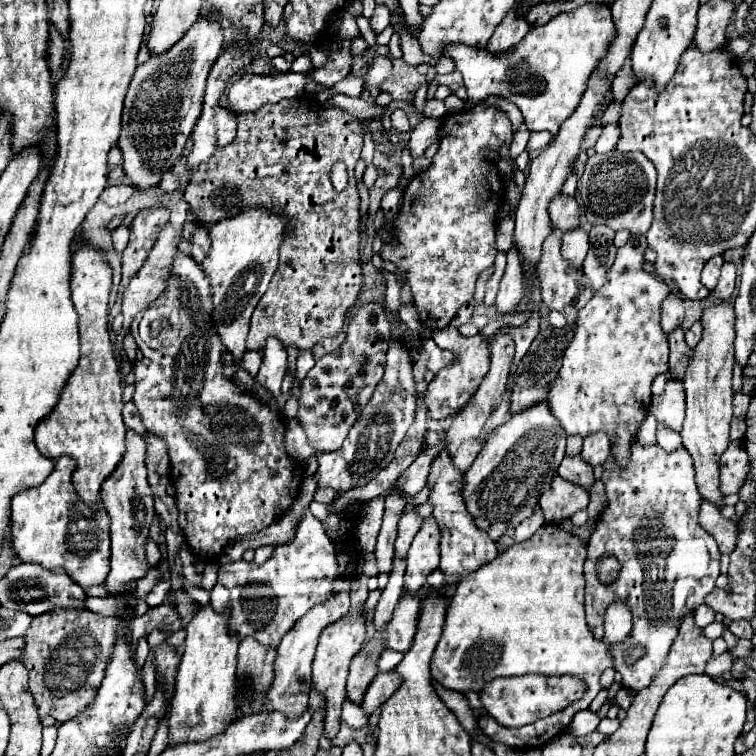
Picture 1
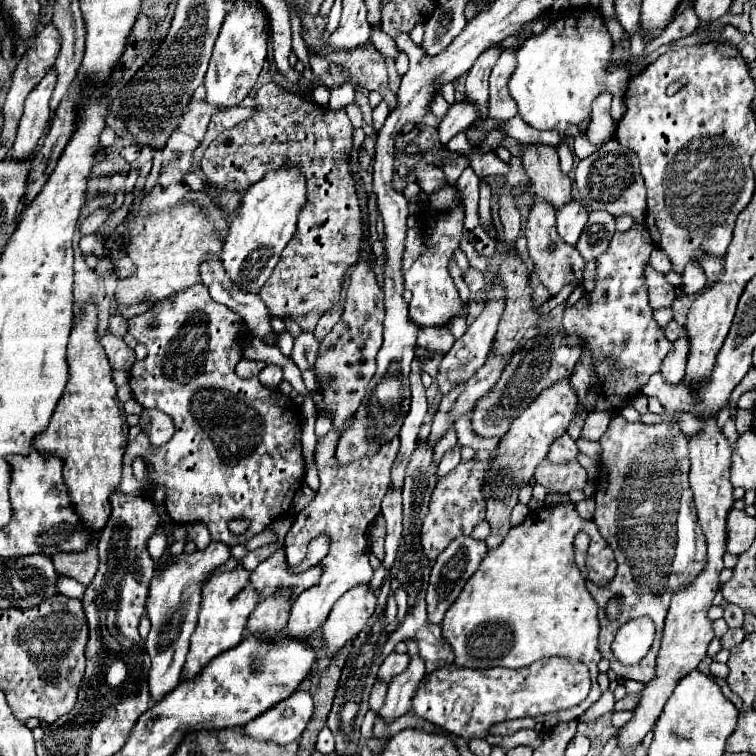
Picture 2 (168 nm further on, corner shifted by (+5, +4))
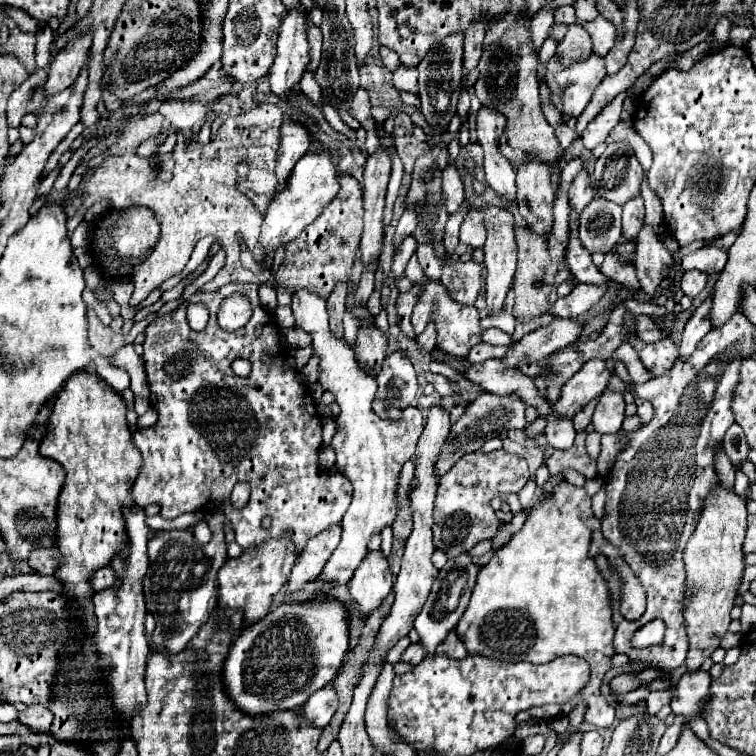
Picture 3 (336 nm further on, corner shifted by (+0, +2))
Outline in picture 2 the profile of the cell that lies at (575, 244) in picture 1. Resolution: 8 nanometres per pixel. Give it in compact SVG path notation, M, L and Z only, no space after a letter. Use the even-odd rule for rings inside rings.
M571 199L561 209L557 209L557 233L569 245L577 243L581 229L585 227L585 221L587 221L587 209L579 199Z

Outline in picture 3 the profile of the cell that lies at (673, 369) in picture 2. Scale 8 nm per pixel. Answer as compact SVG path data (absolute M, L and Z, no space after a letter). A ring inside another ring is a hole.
M710 297L692 313L692 317L688 319L686 327L684 327L684 333L682 333L682 343L680 343L680 359L688 359L698 343L702 341L702 337L712 329L712 323L710 323Z

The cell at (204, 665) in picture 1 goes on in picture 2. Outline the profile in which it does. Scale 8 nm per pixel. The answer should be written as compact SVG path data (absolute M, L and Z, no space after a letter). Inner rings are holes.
M235 567L233 571L211 575L209 581L205 583L199 623L195 633L191 635L191 647L183 669L185 679L193 679L213 657L221 655L227 649L233 649L243 639L243 629L247 625L247 619L259 605L259 593L249 583L249 575L251 571L247 571L245 567Z

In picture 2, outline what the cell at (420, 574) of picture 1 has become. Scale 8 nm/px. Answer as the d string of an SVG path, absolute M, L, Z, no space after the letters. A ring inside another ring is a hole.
M469 459L461 461L455 469L451 469L445 477L437 481L437 487L431 497L429 513L421 525L421 545L425 555L435 561L439 553L447 549L447 545L459 535L471 535L473 527L485 519L485 497L481 493L485 483L485 473L491 469L493 461Z

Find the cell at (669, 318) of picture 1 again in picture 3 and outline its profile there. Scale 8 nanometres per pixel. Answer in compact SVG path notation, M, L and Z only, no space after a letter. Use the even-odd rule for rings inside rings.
M642 227L636 237L636 261L634 261L640 289L646 295L654 295L666 275L674 273L672 253L664 247L652 227Z

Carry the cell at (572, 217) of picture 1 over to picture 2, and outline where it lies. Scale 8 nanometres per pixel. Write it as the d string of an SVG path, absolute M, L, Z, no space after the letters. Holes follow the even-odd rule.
M531 143L521 147L523 169L531 179L531 191L549 201L553 207L565 205L571 199L571 179L559 167L557 147Z

